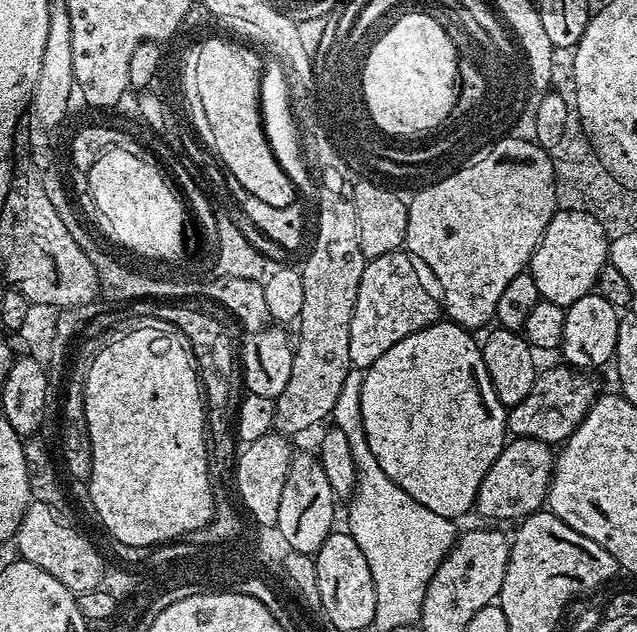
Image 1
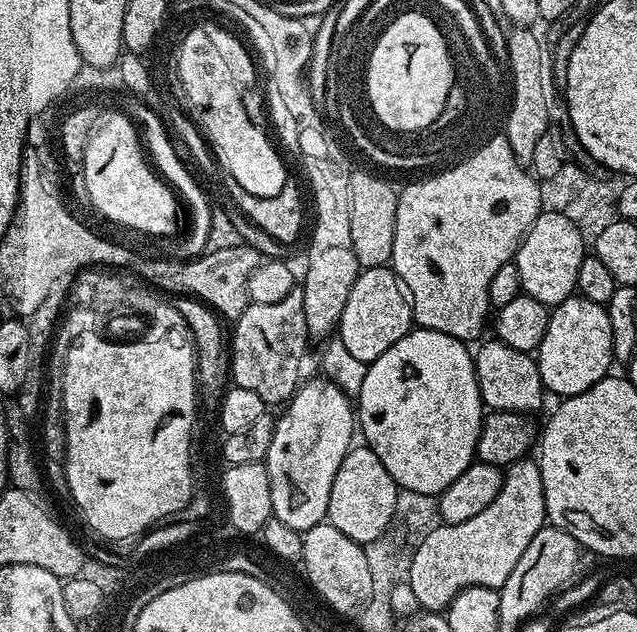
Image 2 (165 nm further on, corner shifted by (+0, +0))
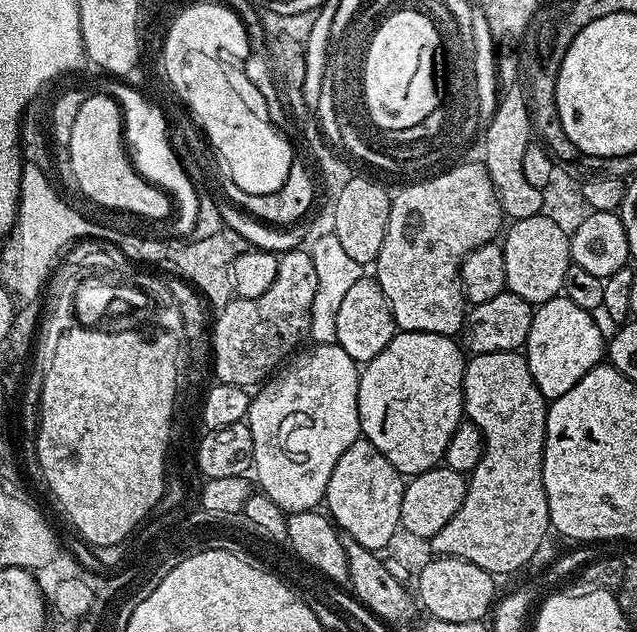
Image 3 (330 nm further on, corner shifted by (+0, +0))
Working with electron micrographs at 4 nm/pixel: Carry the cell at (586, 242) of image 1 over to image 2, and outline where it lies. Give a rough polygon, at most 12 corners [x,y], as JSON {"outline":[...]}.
{"outline":[[541,211],[514,262],[520,287],[549,306],[576,292],[586,237]]}

